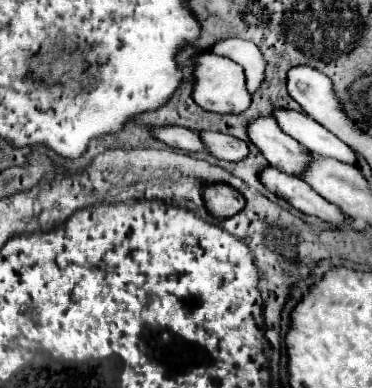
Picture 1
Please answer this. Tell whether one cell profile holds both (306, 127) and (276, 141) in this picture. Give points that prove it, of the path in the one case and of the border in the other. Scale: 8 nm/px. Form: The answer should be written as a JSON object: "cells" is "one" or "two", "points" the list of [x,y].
{"cells":"two","points":[[273,117],[275,121],[278,121],[283,133],[300,142],[303,147],[313,152],[313,155]]}

